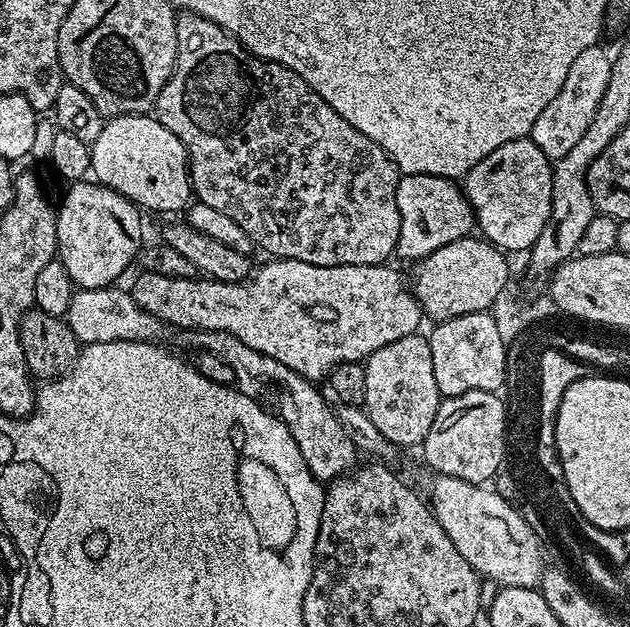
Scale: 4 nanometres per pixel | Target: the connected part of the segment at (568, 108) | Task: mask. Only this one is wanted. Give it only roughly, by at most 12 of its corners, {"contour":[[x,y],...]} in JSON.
{"contour":[[597,43],[574,59],[530,140],[566,155],[610,87],[612,57]]}

